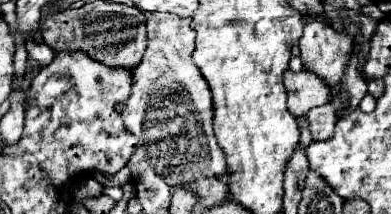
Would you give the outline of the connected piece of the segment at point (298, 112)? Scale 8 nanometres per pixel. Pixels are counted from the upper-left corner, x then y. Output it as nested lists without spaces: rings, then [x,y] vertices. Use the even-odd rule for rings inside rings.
[[[284,72],[284,88],[288,94],[288,110],[292,116],[302,116],[316,106],[324,106],[330,100],[330,90],[322,80],[308,72]]]

